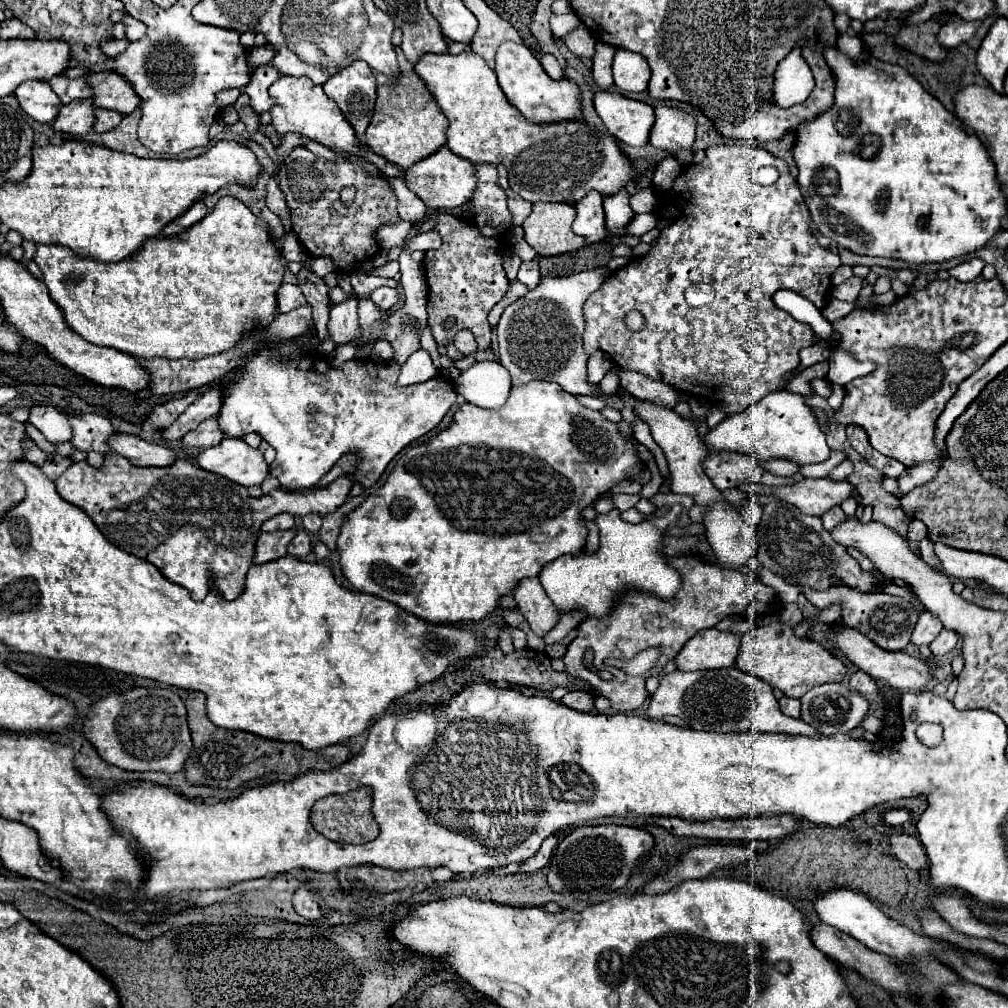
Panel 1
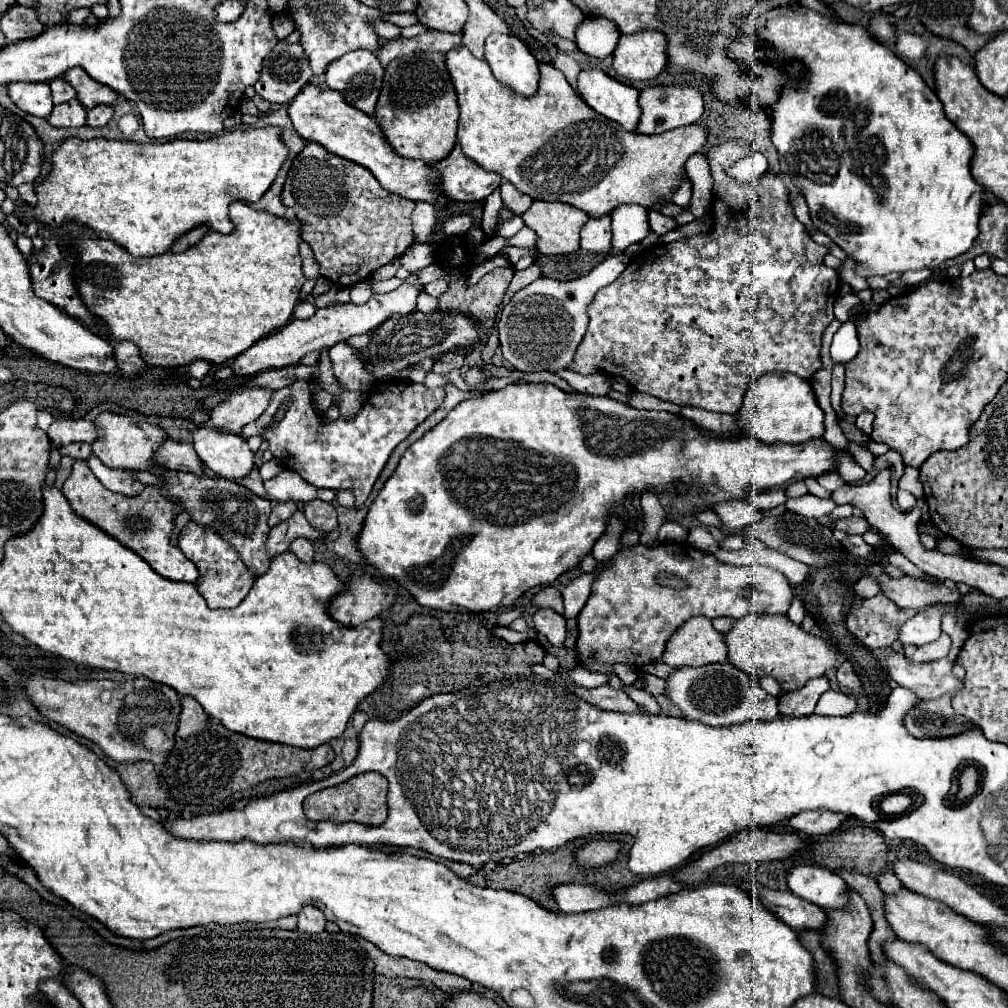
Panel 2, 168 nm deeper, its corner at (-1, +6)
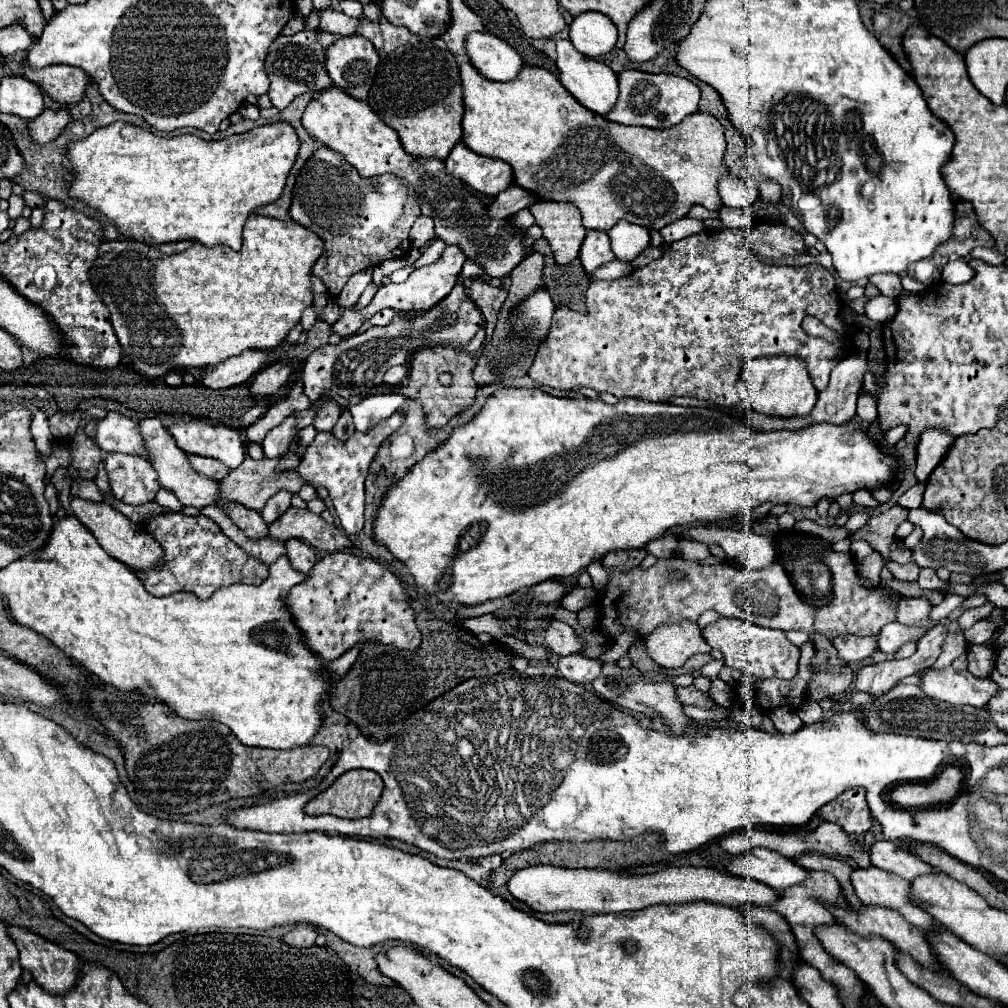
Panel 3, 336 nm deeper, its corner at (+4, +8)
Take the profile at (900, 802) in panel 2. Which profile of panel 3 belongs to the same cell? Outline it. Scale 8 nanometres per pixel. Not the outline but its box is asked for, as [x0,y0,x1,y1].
[891,766,963,808]

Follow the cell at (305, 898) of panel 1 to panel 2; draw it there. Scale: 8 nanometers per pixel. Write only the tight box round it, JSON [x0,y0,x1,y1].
[298,906,326,934]

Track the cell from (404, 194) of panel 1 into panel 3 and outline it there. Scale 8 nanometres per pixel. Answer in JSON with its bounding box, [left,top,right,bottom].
[411,216,435,248]

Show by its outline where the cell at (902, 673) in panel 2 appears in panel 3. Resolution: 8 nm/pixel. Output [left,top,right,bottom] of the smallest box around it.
[921,666,1001,708]

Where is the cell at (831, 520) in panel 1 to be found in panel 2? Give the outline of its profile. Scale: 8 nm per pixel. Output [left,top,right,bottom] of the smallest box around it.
[820,516,868,534]

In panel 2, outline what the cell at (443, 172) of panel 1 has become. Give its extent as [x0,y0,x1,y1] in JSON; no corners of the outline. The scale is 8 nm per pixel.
[432,142,502,202]

